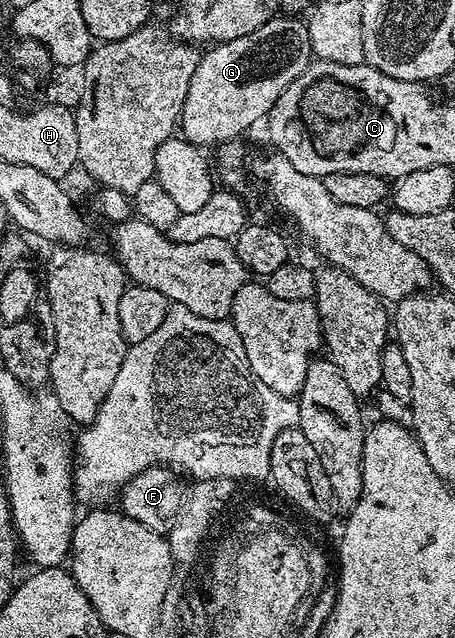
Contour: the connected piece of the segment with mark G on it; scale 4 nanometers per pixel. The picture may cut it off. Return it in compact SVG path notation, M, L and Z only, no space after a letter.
M274 16L255 32L212 45L206 50L209 51L204 51L198 59L179 123L182 137L202 148L234 141L242 137L241 134L259 120L264 121L279 96L313 61L308 23L295 16Z

